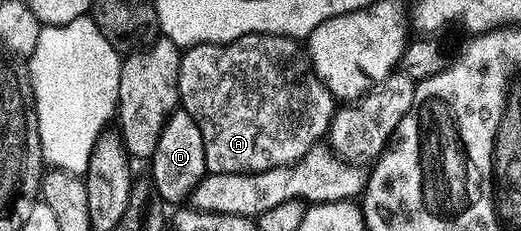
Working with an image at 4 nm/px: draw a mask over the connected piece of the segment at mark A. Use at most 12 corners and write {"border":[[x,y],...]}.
{"border":[[298,39],[179,58],[216,172],[295,164],[337,101]]}

